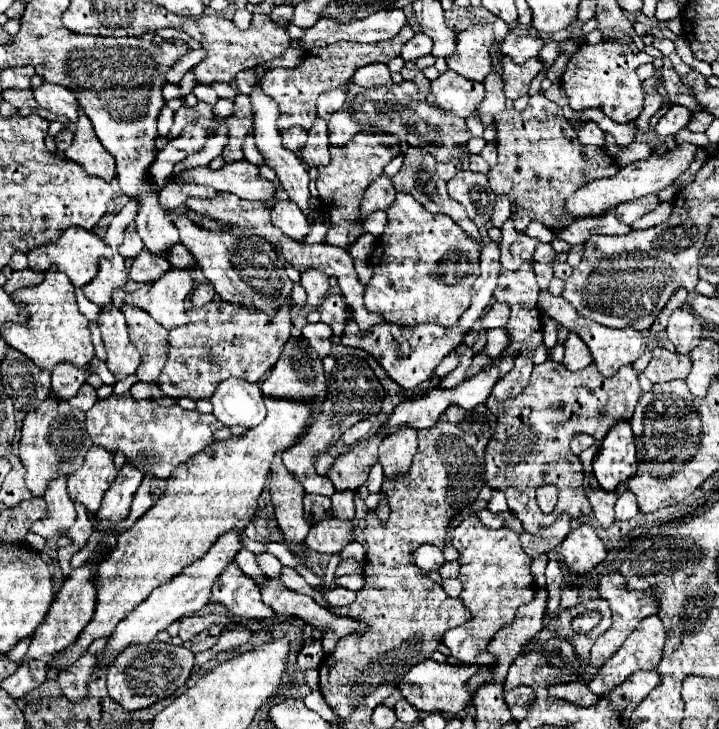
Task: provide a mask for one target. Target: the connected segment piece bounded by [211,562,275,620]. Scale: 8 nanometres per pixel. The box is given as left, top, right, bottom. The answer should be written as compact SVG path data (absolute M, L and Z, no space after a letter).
M237 562L229 564L225 572L213 586L211 602L219 602L231 610L231 614L239 618L257 618L267 620L273 618L275 612L261 602L261 592L257 584L241 572Z

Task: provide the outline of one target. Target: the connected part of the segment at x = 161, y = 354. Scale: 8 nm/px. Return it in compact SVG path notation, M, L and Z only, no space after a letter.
M125 306L123 314L127 318L131 340L141 352L141 366L137 370L137 376L141 382L155 382L167 362L169 332L159 326L147 312L135 306Z

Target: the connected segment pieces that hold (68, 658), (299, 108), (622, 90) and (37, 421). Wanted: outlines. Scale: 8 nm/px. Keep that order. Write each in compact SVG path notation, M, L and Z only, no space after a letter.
M265 398L267 418L243 436L217 440L203 452L197 452L187 462L179 464L171 478L159 490L153 506L117 538L117 546L99 564L97 570L97 608L79 638L55 654L51 668L61 672L87 652L93 640L109 638L115 626L141 604L159 584L171 580L187 564L211 548L211 544L229 528L245 526L255 516L259 496L265 488L271 460L279 450L293 446L307 426L311 406L307 402Z
M407 24L403 30L393 36L391 40L377 42L377 44L357 44L357 42L335 42L319 50L311 50L305 56L305 62L297 68L271 68L263 74L261 78L261 88L279 104L279 130L287 130L291 126L301 126L305 130L311 128L313 120L317 118L315 114L315 100L321 92L329 88L341 88L351 84L351 78L357 68L367 66L367 64L389 64L389 60L397 58L401 54L401 46L409 42L415 36L413 28Z
M587 42L581 44L579 50L571 56L561 78L561 86L569 98L571 110L583 112L587 108L599 108L613 122L633 122L643 110L643 90L641 80L637 78L637 68L653 60L653 56L645 52L633 52L631 46L621 42L599 42L593 46Z
M51 396L43 400L35 412L27 412L21 430L19 442L19 458L27 468L25 484L33 498L43 498L47 484L55 480L55 476L71 476L75 468L81 468L83 456L87 456L89 448L93 446L91 438L85 430L85 412L73 408L67 402L53 400Z

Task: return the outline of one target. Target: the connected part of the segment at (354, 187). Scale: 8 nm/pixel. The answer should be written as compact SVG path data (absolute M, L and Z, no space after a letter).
M355 134L345 146L331 148L331 162L327 166L319 166L317 176L317 190L323 202L325 212L331 218L331 226L327 232L327 244L349 248L347 244L347 230L359 216L359 204L363 200L363 192L367 186L383 174L383 168L401 154L399 150L401 140L395 134Z

